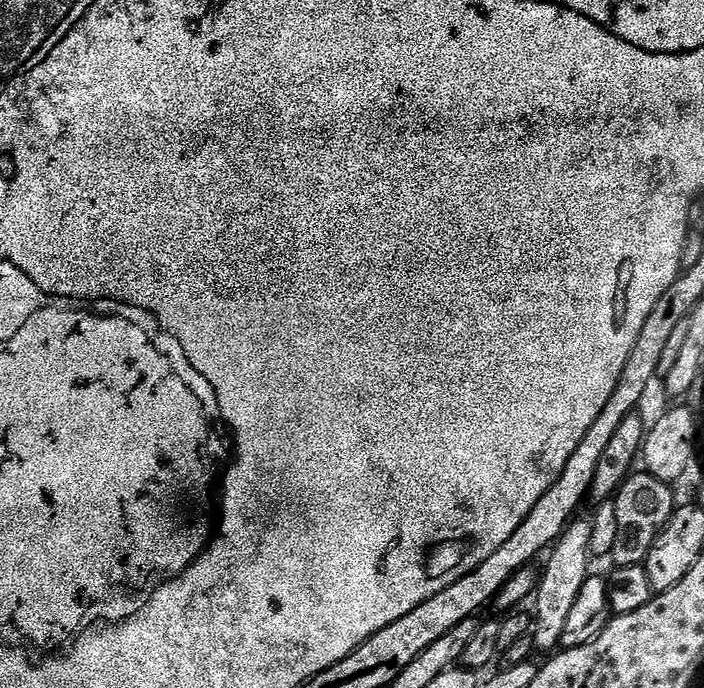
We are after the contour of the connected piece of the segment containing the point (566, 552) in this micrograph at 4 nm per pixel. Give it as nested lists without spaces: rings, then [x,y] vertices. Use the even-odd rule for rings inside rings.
[[[573,519],[568,528],[553,544],[537,581],[537,589],[534,593],[536,600],[536,620],[532,624],[533,649],[537,652],[553,653],[560,645],[563,627],[566,626],[567,615],[574,606],[578,593],[582,590],[584,581],[588,580],[591,573],[590,562],[592,555],[589,550],[592,523],[589,519]]]

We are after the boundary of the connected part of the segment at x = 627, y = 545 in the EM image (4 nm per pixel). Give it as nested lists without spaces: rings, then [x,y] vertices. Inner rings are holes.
[[[645,472],[629,475],[617,492],[614,503],[618,517],[618,540],[614,544],[611,561],[615,567],[641,564],[657,540],[658,534],[668,524],[676,509],[671,485],[664,484]]]

